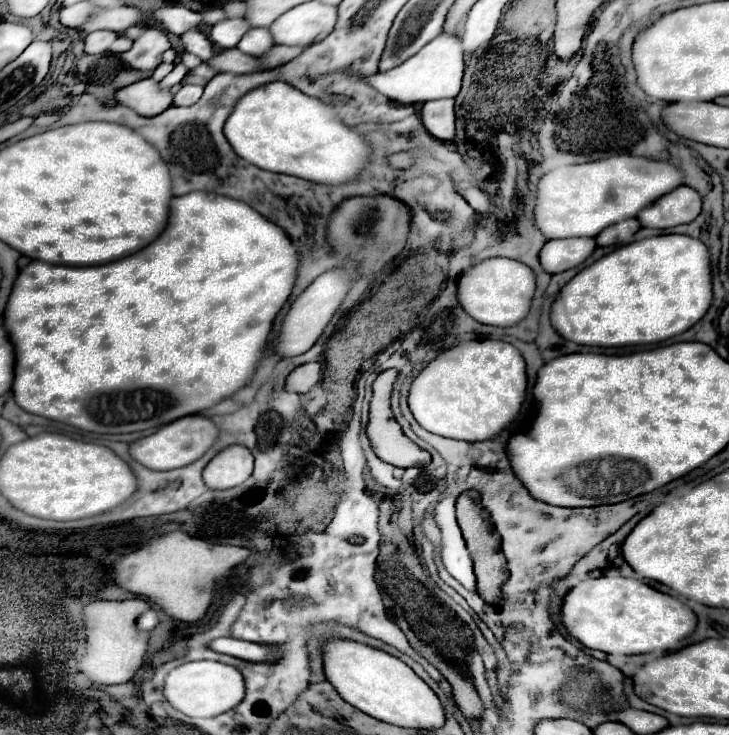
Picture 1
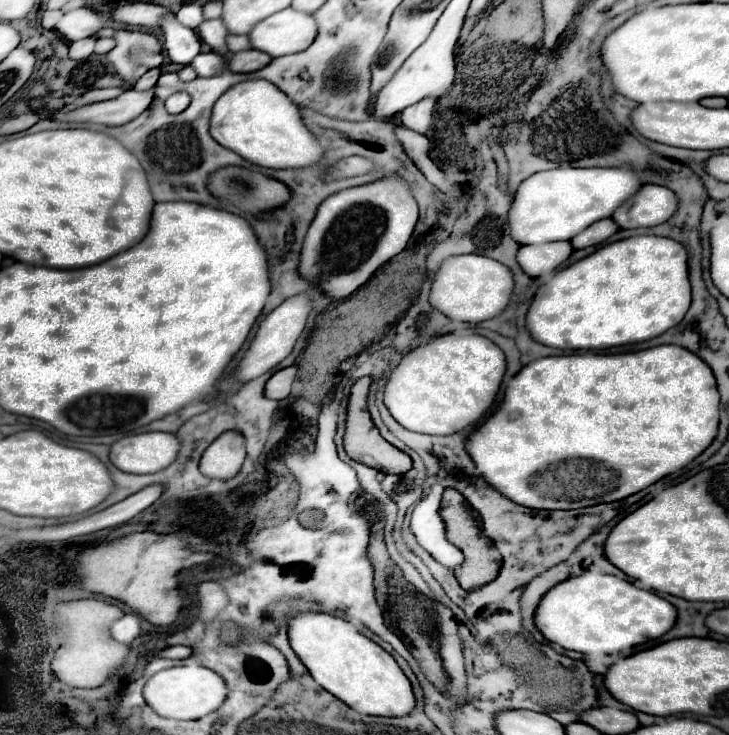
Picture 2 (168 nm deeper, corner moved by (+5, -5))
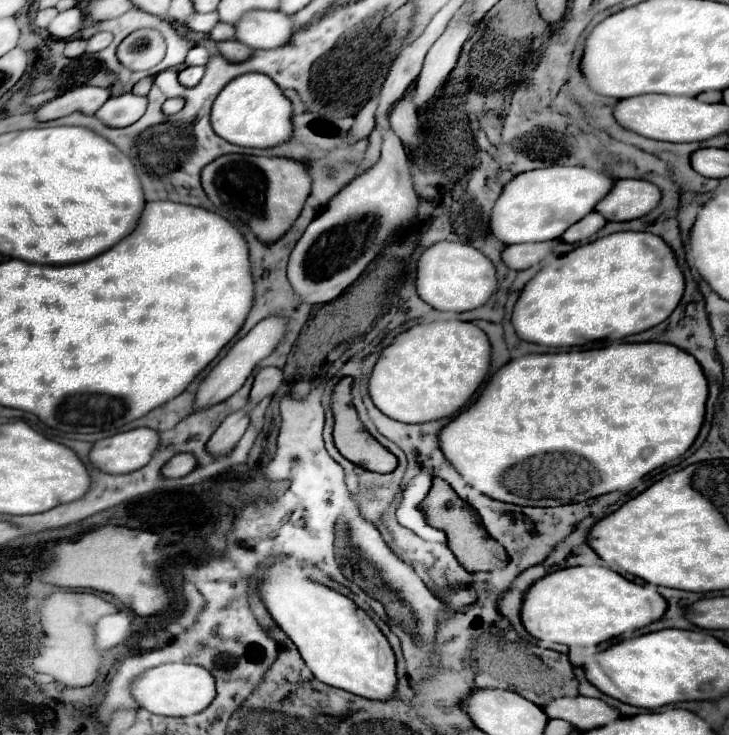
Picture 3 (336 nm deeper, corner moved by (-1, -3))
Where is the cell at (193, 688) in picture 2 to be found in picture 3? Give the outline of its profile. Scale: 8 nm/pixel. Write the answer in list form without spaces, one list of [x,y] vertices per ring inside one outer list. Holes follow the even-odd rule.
[[[161,664],[145,670],[131,682],[131,696],[139,708],[161,716],[193,716],[215,698],[215,678],[197,664]]]

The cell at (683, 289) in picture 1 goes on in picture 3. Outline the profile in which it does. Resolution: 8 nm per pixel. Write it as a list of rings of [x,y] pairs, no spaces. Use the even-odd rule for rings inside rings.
[[[615,232],[583,244],[569,254],[551,258],[521,290],[521,296],[513,306],[511,324],[521,340],[553,348],[585,346],[593,340],[613,342],[645,332],[669,318],[669,314],[677,308],[683,290],[685,280],[677,260],[659,236],[649,232]]]

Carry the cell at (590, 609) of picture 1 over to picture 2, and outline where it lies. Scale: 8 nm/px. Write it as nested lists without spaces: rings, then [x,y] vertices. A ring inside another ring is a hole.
[[[585,574],[577,578],[569,578],[561,584],[557,584],[547,596],[541,600],[537,608],[537,628],[543,632],[543,636],[565,650],[575,650],[583,654],[625,654],[633,650],[635,646],[659,640],[663,634],[667,634],[675,622],[677,622],[677,608],[667,602],[665,598],[641,590],[635,584],[621,580],[617,576],[609,574]]]

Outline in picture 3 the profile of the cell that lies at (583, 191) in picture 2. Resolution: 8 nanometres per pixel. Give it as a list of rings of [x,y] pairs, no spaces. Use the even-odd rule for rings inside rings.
[[[549,166],[521,172],[503,186],[491,216],[489,230],[503,244],[545,242],[559,238],[571,224],[595,210],[595,204],[611,190],[613,178],[581,166]]]

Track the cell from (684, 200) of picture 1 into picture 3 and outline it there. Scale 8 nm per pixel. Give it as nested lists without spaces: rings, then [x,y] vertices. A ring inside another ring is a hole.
[[[615,180],[611,194],[599,200],[595,212],[609,222],[635,220],[651,212],[661,200],[661,192],[647,180]]]

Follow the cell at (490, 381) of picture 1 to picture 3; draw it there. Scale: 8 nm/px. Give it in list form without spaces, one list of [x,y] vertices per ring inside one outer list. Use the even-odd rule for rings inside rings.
[[[461,320],[421,322],[395,336],[395,340],[383,348],[381,358],[375,362],[373,372],[369,376],[369,396],[375,402],[375,406],[383,410],[383,414],[399,422],[419,424],[439,418],[451,418],[471,402],[477,388],[485,382],[489,372],[489,360],[491,344],[485,332],[475,324]]]

